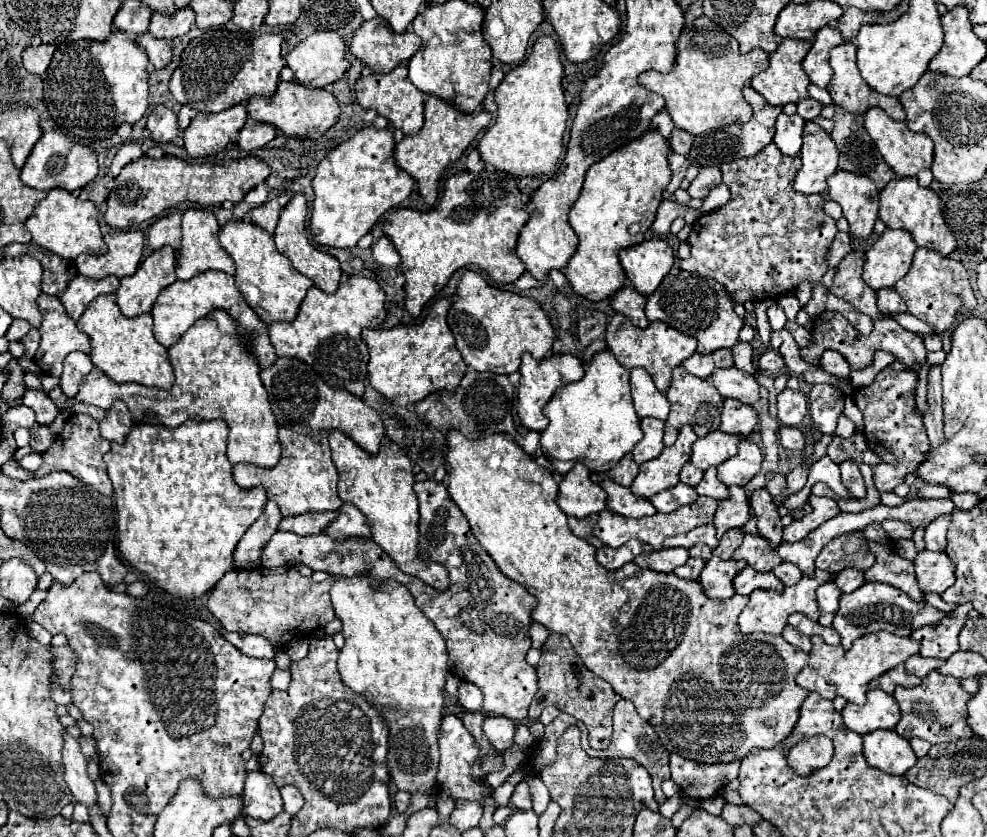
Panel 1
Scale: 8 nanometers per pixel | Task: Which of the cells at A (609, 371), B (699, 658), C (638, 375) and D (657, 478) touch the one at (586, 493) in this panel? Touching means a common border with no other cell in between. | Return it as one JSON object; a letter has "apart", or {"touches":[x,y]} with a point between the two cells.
{"A":{"touches":[574,464]},"B":{"touches":[558,504]},"C":"apart","D":"apart"}

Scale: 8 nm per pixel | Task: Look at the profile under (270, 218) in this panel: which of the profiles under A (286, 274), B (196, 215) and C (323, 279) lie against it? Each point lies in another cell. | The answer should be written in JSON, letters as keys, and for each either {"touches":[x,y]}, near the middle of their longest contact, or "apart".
{"A":{"touches":[261,227]},"B":"apart","C":{"touches":[278,220]}}

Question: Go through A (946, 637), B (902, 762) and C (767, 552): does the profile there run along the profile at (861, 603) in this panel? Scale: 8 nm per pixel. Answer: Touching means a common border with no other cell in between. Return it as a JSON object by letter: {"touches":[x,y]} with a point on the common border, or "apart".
{"A":{"touches":[928,624]},"B":"apart","C":"apart"}

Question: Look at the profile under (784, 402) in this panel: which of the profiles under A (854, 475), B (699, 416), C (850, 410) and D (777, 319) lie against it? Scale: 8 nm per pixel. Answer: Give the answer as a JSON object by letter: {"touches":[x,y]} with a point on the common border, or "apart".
{"A":"apart","B":"apart","C":"apart","D":"apart"}

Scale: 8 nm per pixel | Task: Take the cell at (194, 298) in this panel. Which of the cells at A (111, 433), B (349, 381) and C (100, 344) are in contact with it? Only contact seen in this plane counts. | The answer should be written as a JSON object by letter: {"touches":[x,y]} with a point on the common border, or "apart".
{"A":"apart","B":{"touches":[270,341]},"C":{"touches":[154,334]}}

